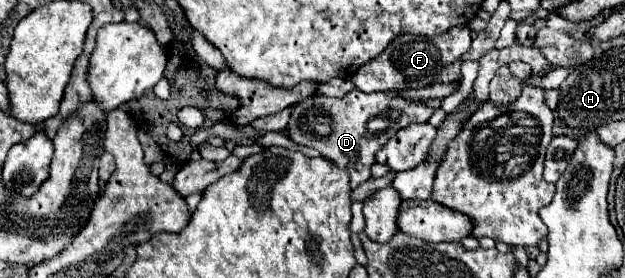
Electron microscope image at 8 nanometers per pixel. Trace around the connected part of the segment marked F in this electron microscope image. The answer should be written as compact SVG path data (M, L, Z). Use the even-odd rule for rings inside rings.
M452 27L450 31L436 37L418 37L410 33L398 35L382 55L374 57L370 63L362 65L354 75L354 85L366 93L378 91L394 91L394 89L410 89L410 87L426 87L436 75L450 63L458 61L470 49L470 27Z

